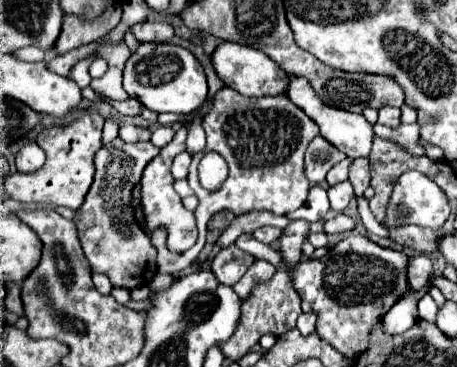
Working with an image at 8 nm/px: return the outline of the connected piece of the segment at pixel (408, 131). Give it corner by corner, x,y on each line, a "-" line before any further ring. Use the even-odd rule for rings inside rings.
375,124
373,126
375,134
387,140
397,142
401,148
405,148
411,154
423,154
423,148
417,144
419,140
419,124
401,124
399,128
387,128
383,124

